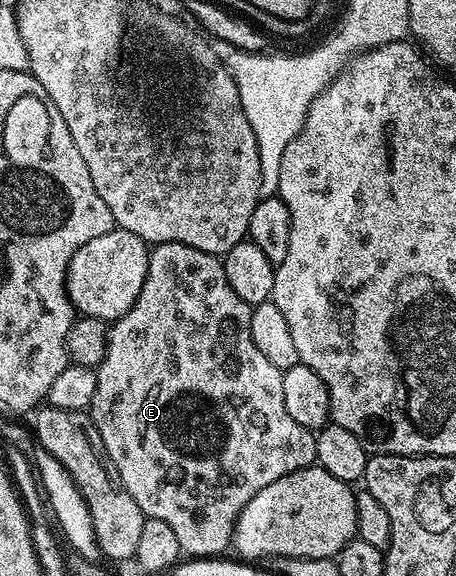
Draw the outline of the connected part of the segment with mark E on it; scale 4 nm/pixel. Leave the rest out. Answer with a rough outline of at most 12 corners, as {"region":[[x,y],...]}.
{"region":[[149,250],[90,414],[188,557],[316,437],[221,256]]}

